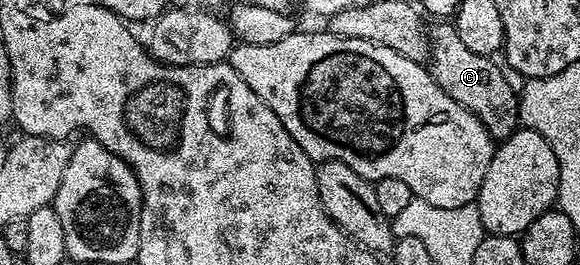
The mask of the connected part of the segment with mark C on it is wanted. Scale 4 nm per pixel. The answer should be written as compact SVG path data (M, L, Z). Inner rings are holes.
M435 23L427 29L429 46L429 68L431 77L461 107L465 107L489 131L493 139L502 139L520 128L519 95L516 86L507 82L508 74L498 69L492 58L477 55L477 51L469 51L465 43L461 43L461 35L457 35L454 24Z

